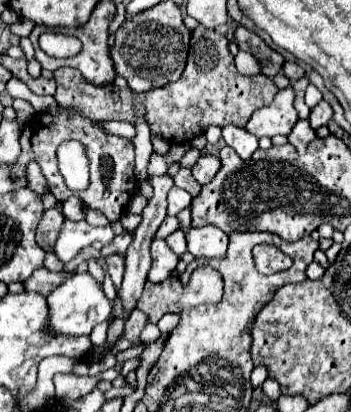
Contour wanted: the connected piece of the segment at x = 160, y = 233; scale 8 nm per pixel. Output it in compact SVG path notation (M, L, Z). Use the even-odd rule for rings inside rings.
M167 216L165 220L163 220L163 224L159 226L159 230L157 230L157 234L155 234L153 239L165 239L169 234L173 234L175 230L179 230L181 226L179 226L179 218L175 216Z

